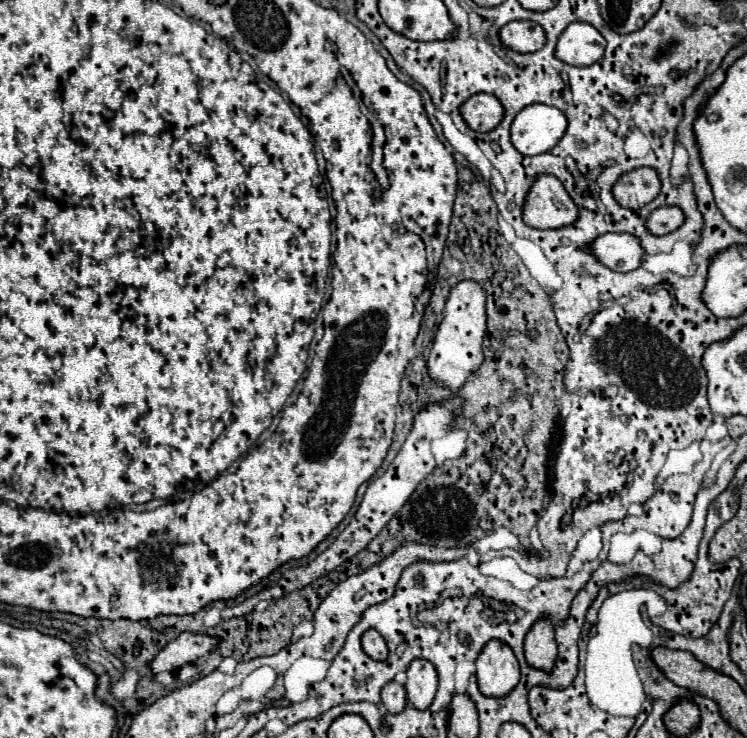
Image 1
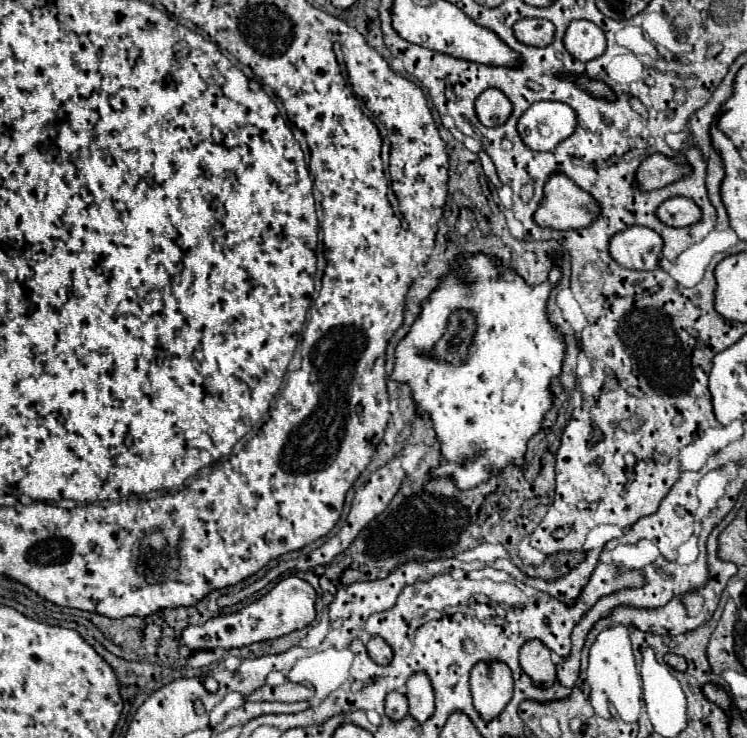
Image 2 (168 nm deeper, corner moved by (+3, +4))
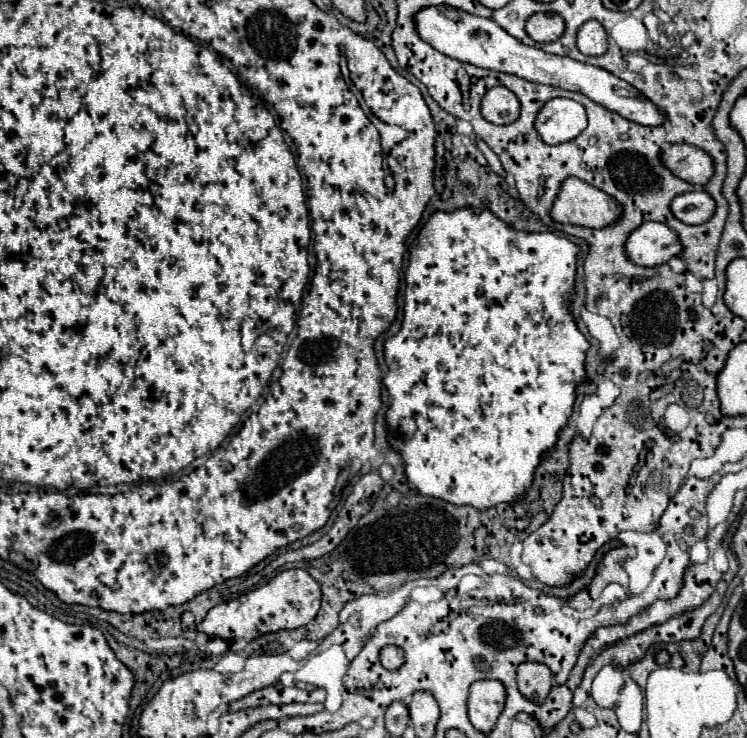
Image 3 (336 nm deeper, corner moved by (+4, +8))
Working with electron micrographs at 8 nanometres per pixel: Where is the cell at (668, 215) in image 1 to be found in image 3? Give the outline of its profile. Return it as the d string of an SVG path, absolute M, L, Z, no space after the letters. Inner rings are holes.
M694 190L680 194L670 204L672 214L684 224L704 224L714 214L714 200L704 190Z

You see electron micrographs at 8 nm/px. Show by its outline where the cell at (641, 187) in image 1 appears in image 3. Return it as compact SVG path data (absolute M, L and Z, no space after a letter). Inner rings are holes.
M664 144L660 162L674 176L694 186L704 186L714 172L712 158L704 150L690 144Z

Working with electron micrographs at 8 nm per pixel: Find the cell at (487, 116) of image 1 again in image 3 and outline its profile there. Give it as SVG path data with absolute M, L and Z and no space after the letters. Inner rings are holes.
M506 86L490 88L480 102L482 116L492 124L510 124L520 114L520 102Z

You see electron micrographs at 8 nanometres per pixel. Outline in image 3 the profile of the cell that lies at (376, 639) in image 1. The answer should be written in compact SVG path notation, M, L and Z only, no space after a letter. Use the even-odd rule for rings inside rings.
M384 646L380 650L380 662L384 668L388 670L396 670L402 666L404 662L404 652L402 652L402 658L400 658L400 648L398 646Z

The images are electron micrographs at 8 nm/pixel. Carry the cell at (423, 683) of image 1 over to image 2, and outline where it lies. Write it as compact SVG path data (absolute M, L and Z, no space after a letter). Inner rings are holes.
M413 674L407 680L407 700L409 700L409 714L417 722L425 722L435 712L433 702L433 686L429 684L429 678L425 674Z

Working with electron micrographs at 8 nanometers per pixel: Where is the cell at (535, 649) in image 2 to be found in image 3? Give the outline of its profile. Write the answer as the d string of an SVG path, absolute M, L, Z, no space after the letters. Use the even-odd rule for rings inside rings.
M524 662L518 666L518 690L532 702L542 704L552 688L552 672L546 664Z

